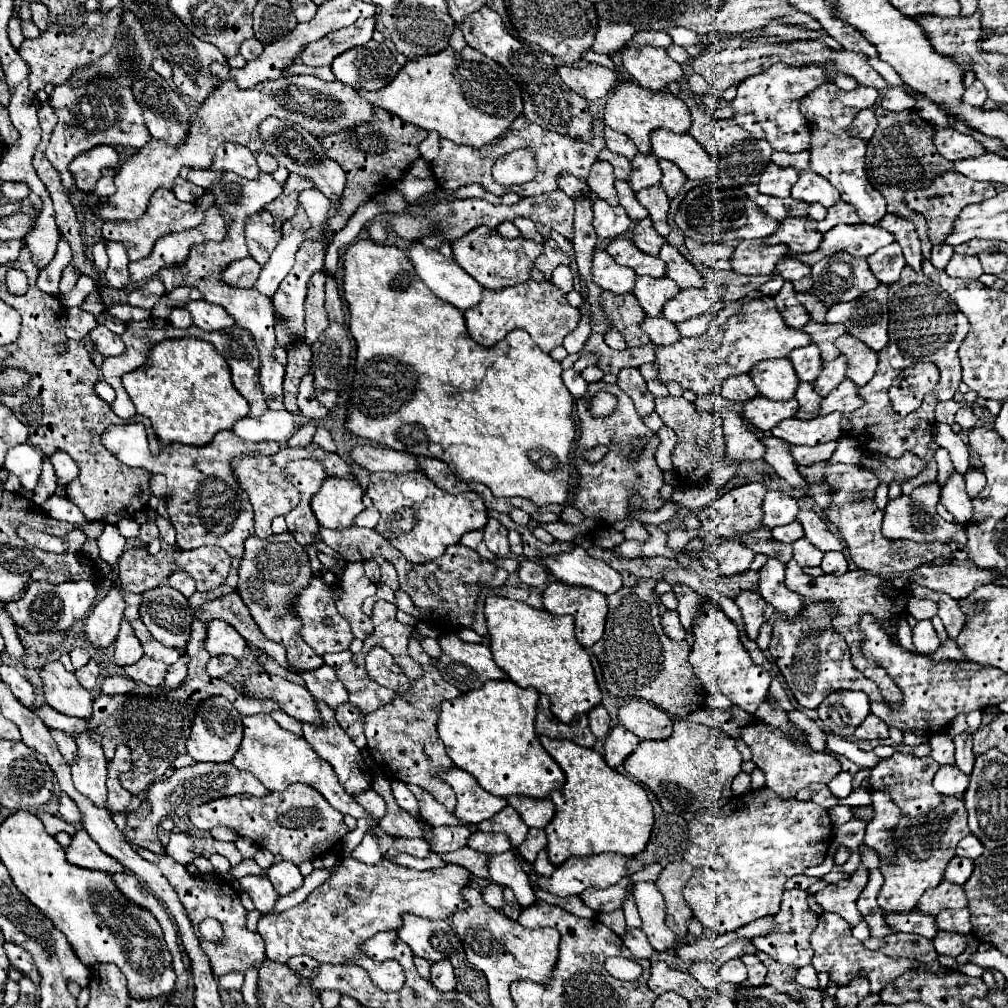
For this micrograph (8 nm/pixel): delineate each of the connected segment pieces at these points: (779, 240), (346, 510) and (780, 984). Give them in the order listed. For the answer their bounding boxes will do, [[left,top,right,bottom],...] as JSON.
[[766,216,822,254],[310,478,364,528],[756,952,802,998]]

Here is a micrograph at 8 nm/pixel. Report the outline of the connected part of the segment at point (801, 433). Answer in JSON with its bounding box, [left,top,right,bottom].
[772,412,842,446]

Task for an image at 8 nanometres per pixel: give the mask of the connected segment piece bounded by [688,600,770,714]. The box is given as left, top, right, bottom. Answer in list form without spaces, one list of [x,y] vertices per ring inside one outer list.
[[[706,600],[694,622],[694,646],[690,652],[690,664],[698,680],[708,692],[722,692],[732,704],[754,714],[766,700],[770,688],[770,674],[752,662],[748,650],[742,646],[736,624],[722,612],[716,602]]]

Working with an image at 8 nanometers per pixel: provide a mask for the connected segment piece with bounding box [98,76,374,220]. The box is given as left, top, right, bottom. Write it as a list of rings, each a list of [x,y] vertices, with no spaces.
[[[282,76],[278,80],[266,80],[256,84],[250,90],[238,90],[234,82],[222,82],[214,94],[202,102],[202,106],[192,114],[190,128],[186,140],[180,146],[170,146],[162,140],[150,140],[146,148],[138,150],[132,158],[126,158],[120,170],[114,176],[116,192],[106,198],[100,206],[102,220],[136,220],[146,212],[148,200],[156,188],[172,190],[174,180],[182,166],[204,170],[212,166],[216,148],[224,142],[238,142],[246,146],[258,160],[258,168],[262,172],[272,174],[278,168],[274,156],[264,150],[262,140],[258,138],[258,126],[268,116],[286,118],[312,136],[320,138],[330,136],[334,132],[342,132],[346,128],[356,128],[358,124],[366,124],[374,116],[374,104],[362,98],[352,86],[346,86],[338,80],[322,82],[314,76]]]

